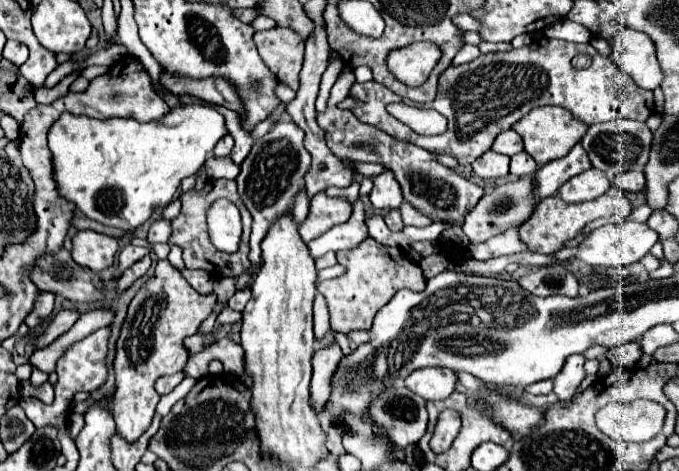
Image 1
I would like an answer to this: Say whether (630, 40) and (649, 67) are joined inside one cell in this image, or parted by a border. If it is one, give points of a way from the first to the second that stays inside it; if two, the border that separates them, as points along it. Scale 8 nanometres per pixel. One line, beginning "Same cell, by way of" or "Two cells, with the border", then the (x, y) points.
Same cell, by way of (641, 53)

